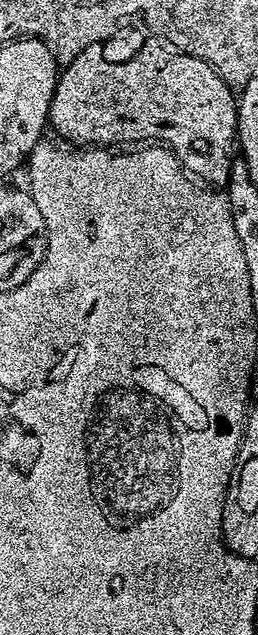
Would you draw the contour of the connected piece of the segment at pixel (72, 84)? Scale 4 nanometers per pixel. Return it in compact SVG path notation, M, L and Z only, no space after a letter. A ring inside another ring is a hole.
M164 43L161 44L145 44L134 56L129 56L126 60L105 60L104 54L101 53L102 45L87 46L87 50L83 50L83 54L79 54L70 64L66 64L60 69L57 85L53 91L53 101L49 104L48 123L62 136L62 138L60 137L62 141L73 146L125 146L128 145L125 144L128 140L160 142L176 154L177 159L181 162L181 167L189 173L190 177L209 186L224 185L229 179L229 166L231 157L234 155L232 152L235 152L235 137L237 136L238 101L235 99L234 89L225 84L221 75L210 64L200 60L198 56L188 56L186 52L178 52Z

